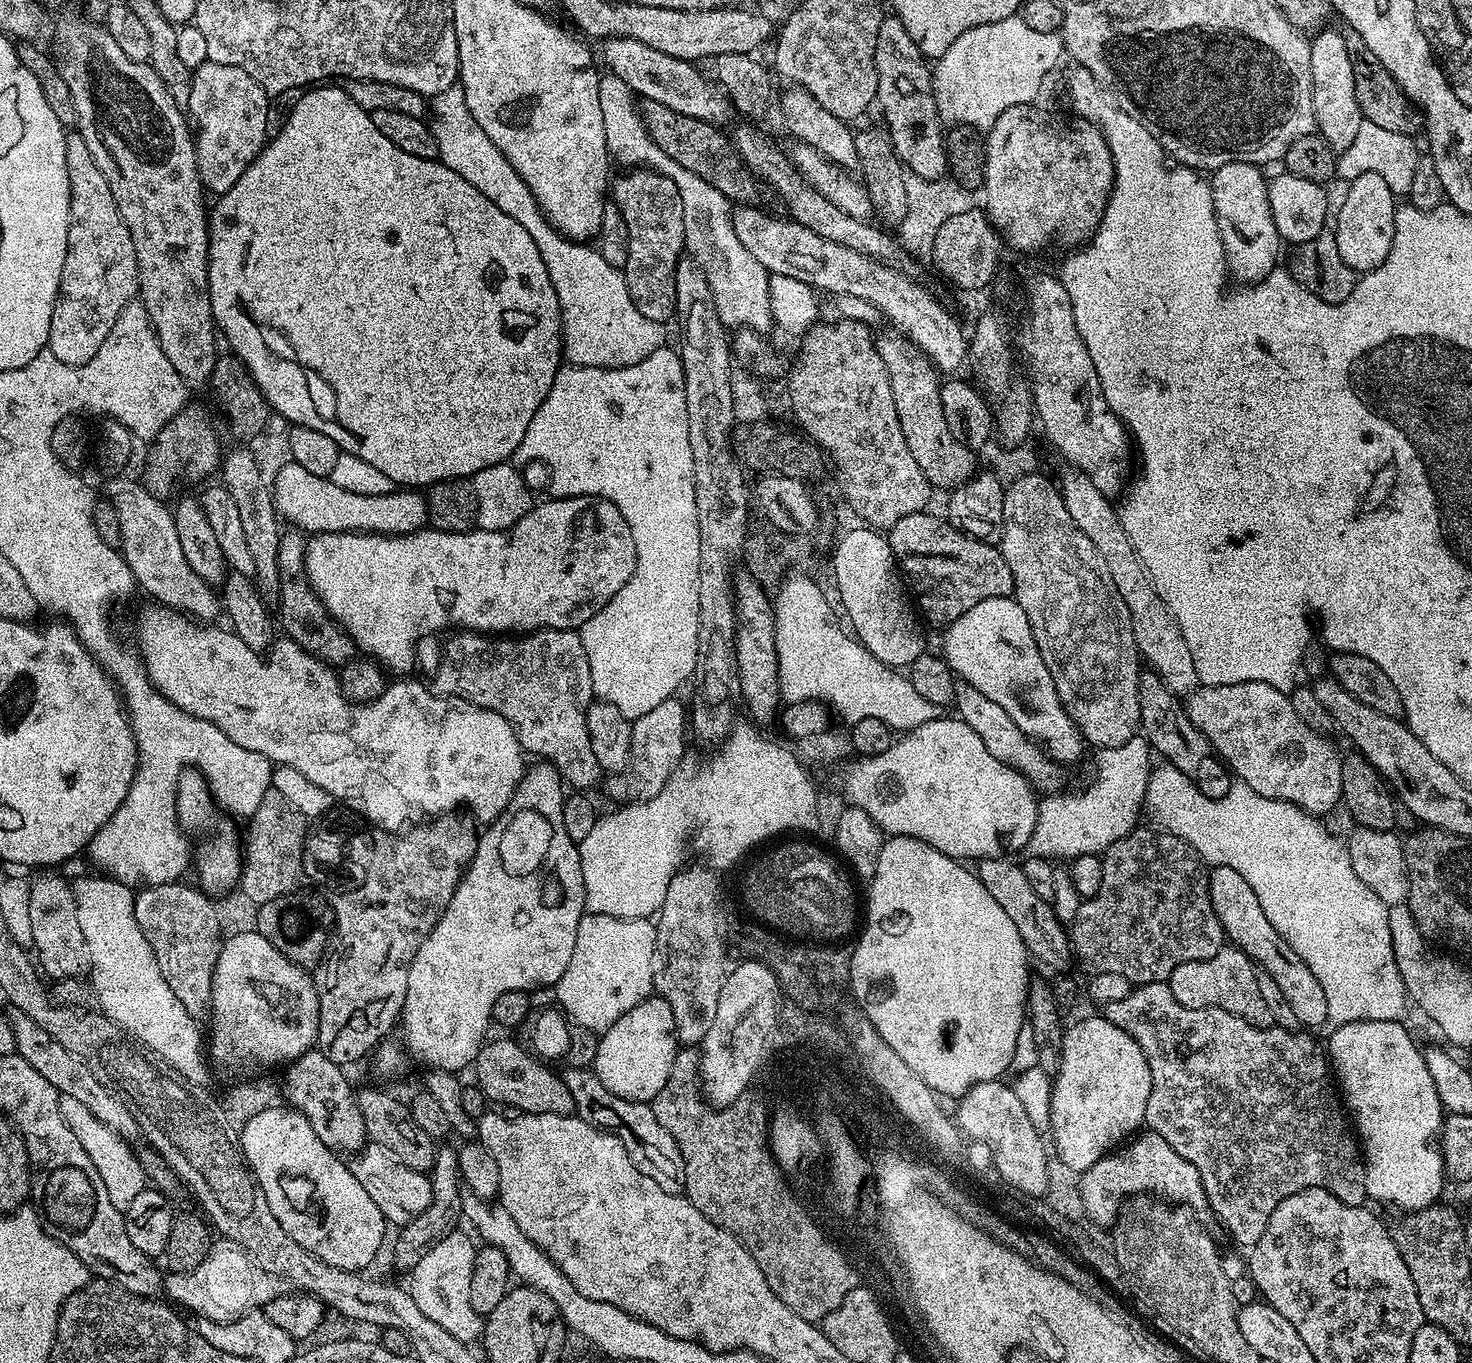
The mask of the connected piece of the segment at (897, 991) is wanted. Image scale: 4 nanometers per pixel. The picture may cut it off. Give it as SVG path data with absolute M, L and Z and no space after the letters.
M888 836L885 839L882 850L878 854L878 868L874 870L867 884L866 910L870 914L870 919L859 930L849 962L848 985L858 1007L873 1024L876 1033L890 1046L890 1050L894 1050L894 1054L898 1054L898 1058L902 1058L902 1062L906 1062L906 1066L910 1066L910 1070L914 1070L914 1074L918 1074L918 1078L922 1078L922 1082L926 1082L926 1086L930 1086L933 1092L941 1097L959 1098L976 1084L1001 1079L1005 1075L1003 1072L1007 1073L1012 1067L1020 1032L1026 1026L1026 1005L1030 983L1028 949L1024 947L1022 934L1018 934L1018 929L1014 926L1014 922L1010 922L1006 910L1002 910L1002 906L994 902L990 890L982 886L982 882L971 867L934 850L934 846L909 836Z

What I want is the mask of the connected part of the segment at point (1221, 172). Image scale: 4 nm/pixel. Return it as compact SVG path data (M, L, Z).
M1230 162L1226 166L1215 169L1211 173L1212 201L1216 211L1216 225L1224 251L1224 262L1233 281L1247 286L1255 284L1264 276L1269 276L1272 269L1277 267L1282 241L1278 234L1278 226L1274 226L1274 214L1270 214L1270 198L1268 197L1268 180L1261 169L1246 162Z

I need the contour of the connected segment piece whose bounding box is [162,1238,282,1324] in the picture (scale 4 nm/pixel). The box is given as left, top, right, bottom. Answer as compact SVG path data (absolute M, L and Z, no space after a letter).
M220 1238L213 1243L208 1256L202 1262L198 1262L198 1266L194 1270L189 1272L168 1272L162 1280L162 1292L165 1297L169 1296L167 1299L173 1305L179 1306L185 1313L193 1312L193 1317L225 1324L265 1308L269 1302L282 1294L282 1281L274 1274L259 1268L246 1254L246 1250L242 1250L242 1246L238 1246L232 1240Z

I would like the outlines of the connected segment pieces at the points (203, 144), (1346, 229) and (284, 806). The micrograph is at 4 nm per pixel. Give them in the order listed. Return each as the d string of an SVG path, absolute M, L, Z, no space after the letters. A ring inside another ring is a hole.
M211 62L198 66L192 74L190 86L190 102L187 111L192 112L194 121L194 143L196 146L196 172L200 175L200 183L205 193L223 194L242 178L242 174L254 162L261 148L266 143L268 131L266 130L266 118L270 111L270 96L265 92L246 70L238 70L238 66L222 66Z
M1362 174L1358 178L1354 178L1347 185L1348 193L1344 196L1344 201L1340 204L1340 209L1334 212L1334 231L1336 233L1336 241L1338 242L1338 254L1342 254L1342 262L1346 262L1346 266L1350 266L1353 272L1363 274L1372 272L1378 266L1382 266L1382 262L1386 262L1386 258L1390 254L1390 246L1394 242L1394 214L1398 207L1398 198L1390 190L1390 186L1386 186L1385 180L1379 174Z
M268 788L258 802L258 810L247 817L248 833L242 836L244 864L240 867L239 891L254 903L274 902L286 894L297 891L306 880L304 874L304 842L310 835L306 817L298 814L278 790Z

